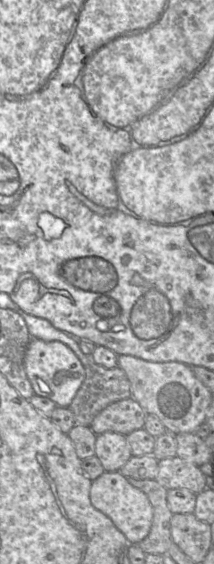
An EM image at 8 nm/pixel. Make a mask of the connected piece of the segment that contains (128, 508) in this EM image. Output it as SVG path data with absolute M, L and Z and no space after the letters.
M105 471L92 481L90 501L95 509L113 522L130 544L137 545L149 534L153 518L153 509L149 499L143 491L132 486L119 471Z

